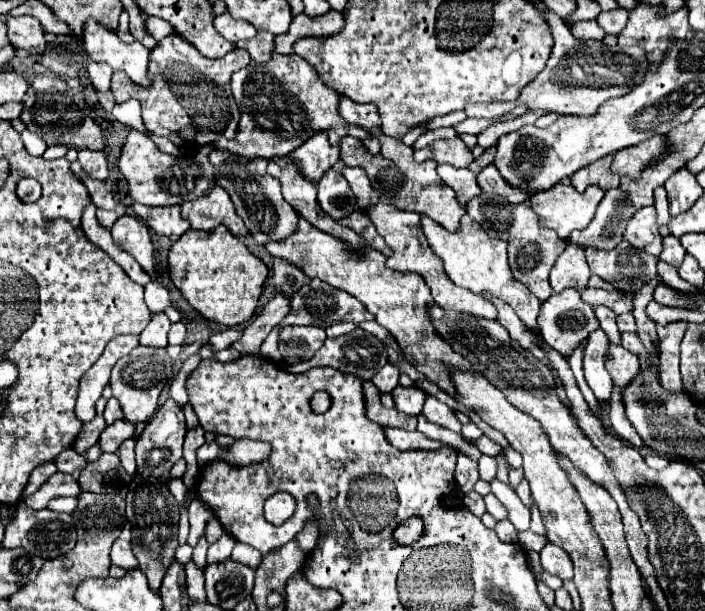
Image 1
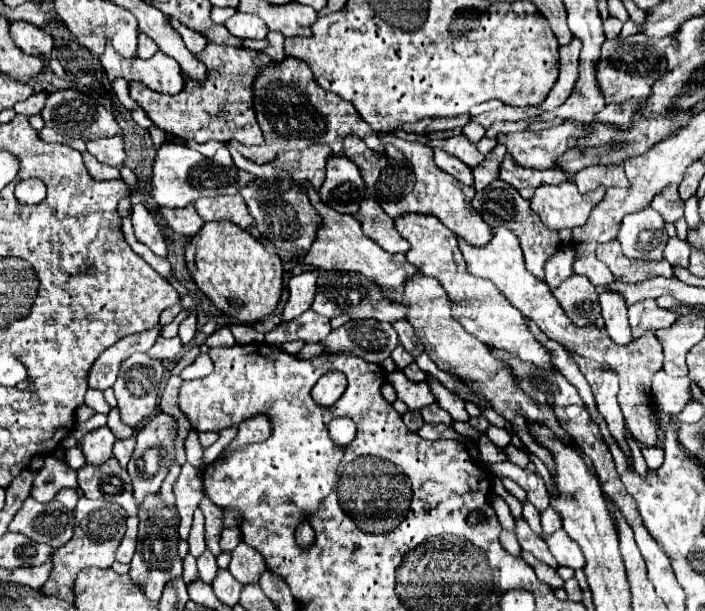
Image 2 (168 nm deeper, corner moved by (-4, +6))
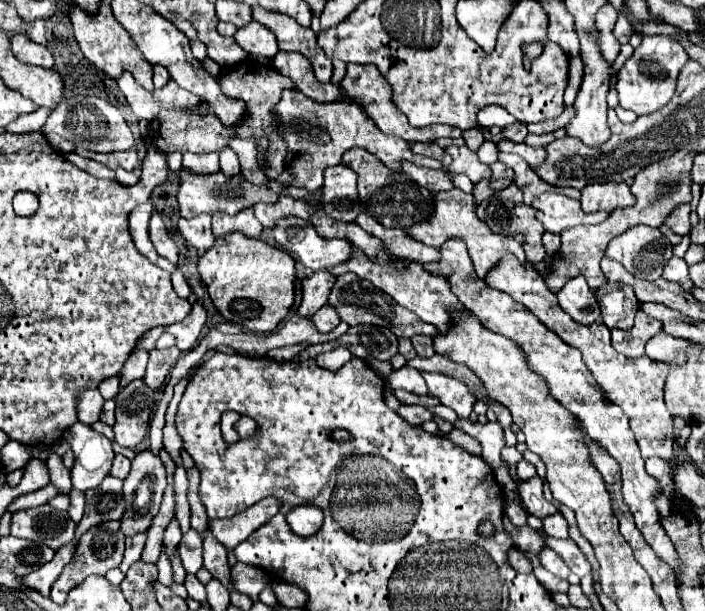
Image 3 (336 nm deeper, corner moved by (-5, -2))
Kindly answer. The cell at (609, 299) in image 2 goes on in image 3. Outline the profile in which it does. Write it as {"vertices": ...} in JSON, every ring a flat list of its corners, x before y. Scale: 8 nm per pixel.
{"vertices":[[605,282,597,290,597,300,601,306,601,318,607,328,629,330,633,326,635,312,639,310,639,302,631,286,621,282]]}

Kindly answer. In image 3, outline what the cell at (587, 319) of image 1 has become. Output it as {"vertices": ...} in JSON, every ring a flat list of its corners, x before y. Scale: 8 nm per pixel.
{"vertices":[[583,276,571,278,559,292,559,306,579,324,593,324,599,320,601,310,595,292,589,288]]}

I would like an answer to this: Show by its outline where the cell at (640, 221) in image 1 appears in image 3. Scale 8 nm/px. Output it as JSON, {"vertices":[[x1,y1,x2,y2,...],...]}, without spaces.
{"vertices":[[635,226,611,240,605,256,621,262,629,274,653,282,661,276,673,254,671,242,659,232,659,228]]}

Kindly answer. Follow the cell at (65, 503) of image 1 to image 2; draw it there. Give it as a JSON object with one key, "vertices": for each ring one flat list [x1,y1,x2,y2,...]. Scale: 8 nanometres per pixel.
{"vertices":[[62,490,62,492,58,492,56,498,58,498,66,508,74,510,74,508,76,508,76,502,78,502,78,492,76,492,76,490]]}

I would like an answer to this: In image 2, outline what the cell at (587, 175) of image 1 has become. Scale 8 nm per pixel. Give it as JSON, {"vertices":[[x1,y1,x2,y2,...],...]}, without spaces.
{"vertices":[[596,164,596,166,588,166,582,172,574,174,574,182,578,186,578,190,582,194,596,190,598,186,622,186,628,188,628,180,624,176,624,168,622,164]]}

